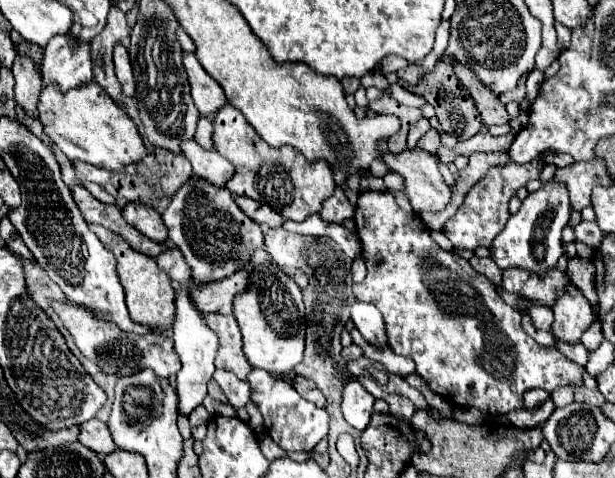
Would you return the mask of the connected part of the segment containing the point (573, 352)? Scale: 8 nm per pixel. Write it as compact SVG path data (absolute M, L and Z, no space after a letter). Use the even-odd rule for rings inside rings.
M555 340L557 342L557 348L559 348L559 352L562 352L565 356L569 358L569 360L573 360L575 364L579 364L579 366L585 366L589 360L589 352L585 350L585 346L579 342L579 344L575 344L575 346L569 346L569 344L559 344L559 340Z

